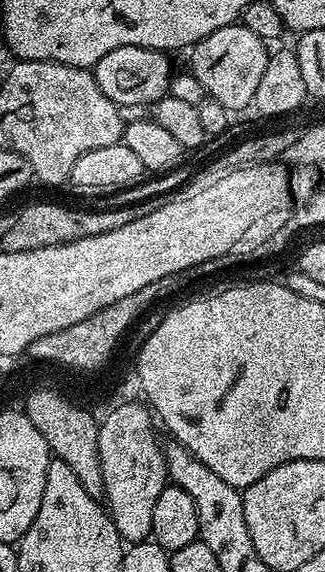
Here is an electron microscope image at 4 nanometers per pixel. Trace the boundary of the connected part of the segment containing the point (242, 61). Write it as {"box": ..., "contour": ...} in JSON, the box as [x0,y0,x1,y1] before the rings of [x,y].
{"box":[189,23,269,111],"contour":[[[241,23],[221,27],[213,31],[213,35],[205,35],[205,39],[190,46],[190,53],[189,71],[201,82],[201,87],[205,87],[210,100],[216,101],[228,111],[243,109],[246,105],[248,108],[254,102],[269,56],[269,45],[253,35],[249,27]]]}

